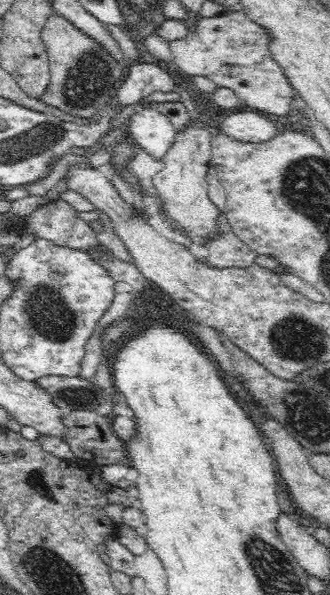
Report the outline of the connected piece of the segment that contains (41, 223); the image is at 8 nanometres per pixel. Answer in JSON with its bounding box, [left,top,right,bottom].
[24,199,98,249]

